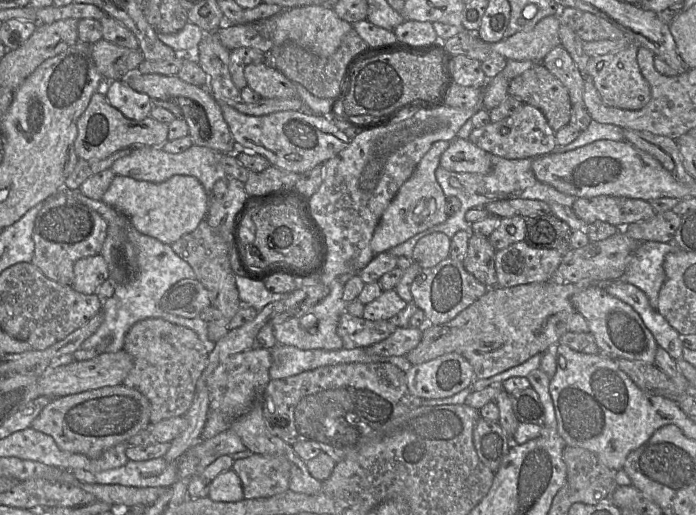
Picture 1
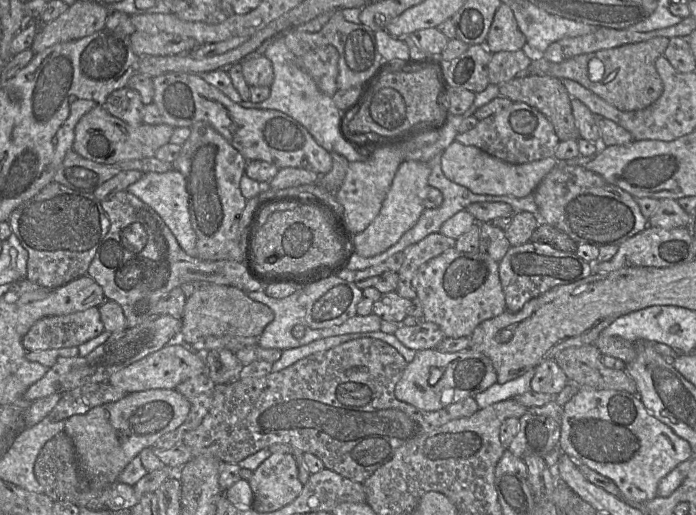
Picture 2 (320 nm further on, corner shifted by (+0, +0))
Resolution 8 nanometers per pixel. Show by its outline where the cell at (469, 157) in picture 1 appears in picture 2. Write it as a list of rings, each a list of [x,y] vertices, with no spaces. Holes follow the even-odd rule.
[[[457,141],[452,142],[441,155],[442,172],[452,182],[466,187],[474,194],[506,195],[517,198],[523,198],[533,193],[558,162],[555,157],[547,157],[523,164],[511,164],[491,156],[475,146],[464,145]]]

